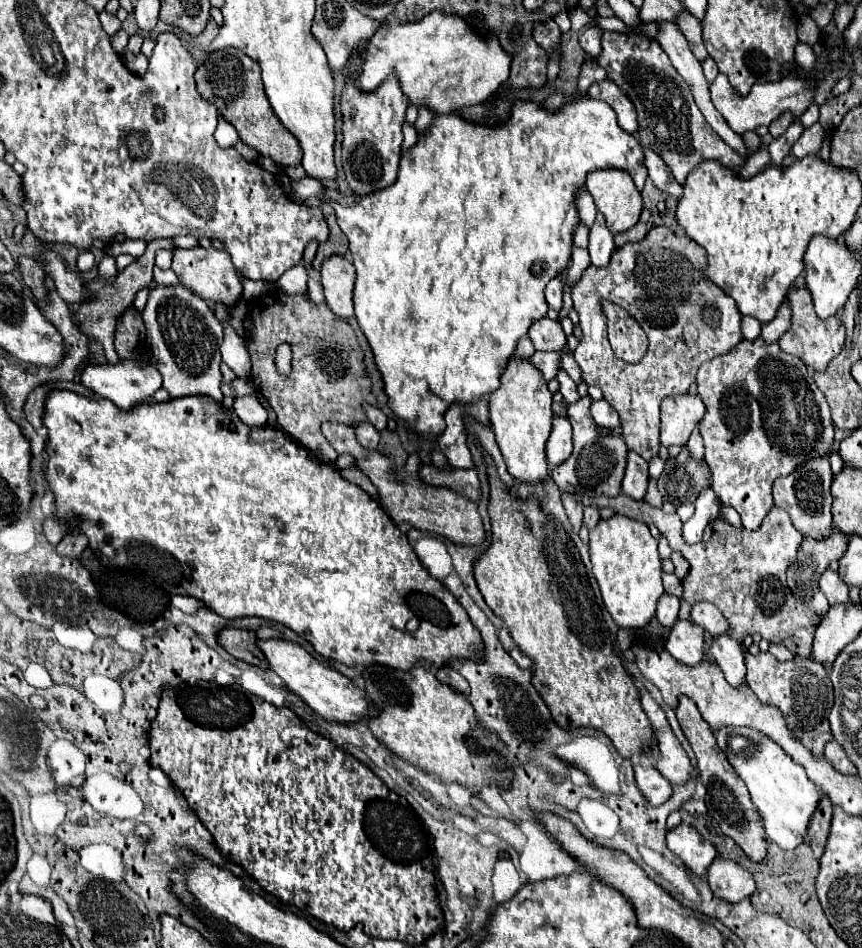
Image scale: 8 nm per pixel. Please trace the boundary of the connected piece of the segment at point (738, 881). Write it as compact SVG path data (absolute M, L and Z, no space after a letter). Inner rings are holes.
M716 857L712 861L712 865L708 867L708 883L716 897L730 903L738 903L750 897L756 889L750 871L742 869L736 861L730 861L726 857Z

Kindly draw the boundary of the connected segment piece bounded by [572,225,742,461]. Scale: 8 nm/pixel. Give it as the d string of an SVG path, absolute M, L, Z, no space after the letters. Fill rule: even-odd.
M658 225L652 227L644 241L626 243L612 253L610 265L606 269L596 269L590 265L572 291L574 309L580 315L582 337L574 351L574 359L582 367L582 379L588 385L596 385L604 391L604 399L620 413L622 439L628 449L642 455L646 461L658 455L660 447L660 401L668 395L686 393L696 381L698 367L722 353L728 353L734 345L742 341L740 333L740 311L730 295L726 295L718 285L704 277L706 269L706 249L702 249L688 235L680 237L672 229ZM602 299L622 299L622 309L634 315L648 335L648 351L640 363L624 363L616 359L606 337L606 315L602 311Z

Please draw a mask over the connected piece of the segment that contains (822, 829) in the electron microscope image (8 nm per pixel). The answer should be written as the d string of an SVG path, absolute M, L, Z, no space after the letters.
M824 795L816 813L814 813L814 817L812 817L812 821L810 821L810 827L808 827L808 841L812 845L816 859L820 859L822 853L824 853L828 833L830 833L830 821L832 821L832 803Z

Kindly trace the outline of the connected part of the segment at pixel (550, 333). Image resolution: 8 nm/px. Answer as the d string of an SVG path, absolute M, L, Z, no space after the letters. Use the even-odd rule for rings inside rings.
M548 317L538 319L528 331L534 349L540 351L560 351L566 347L566 335L560 327L560 321L552 321Z

